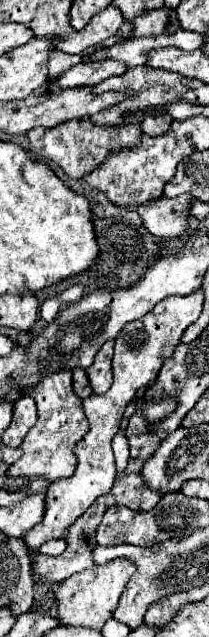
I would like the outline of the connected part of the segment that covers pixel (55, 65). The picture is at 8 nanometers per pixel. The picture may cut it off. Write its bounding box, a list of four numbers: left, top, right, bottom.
[50,51,82,81]

